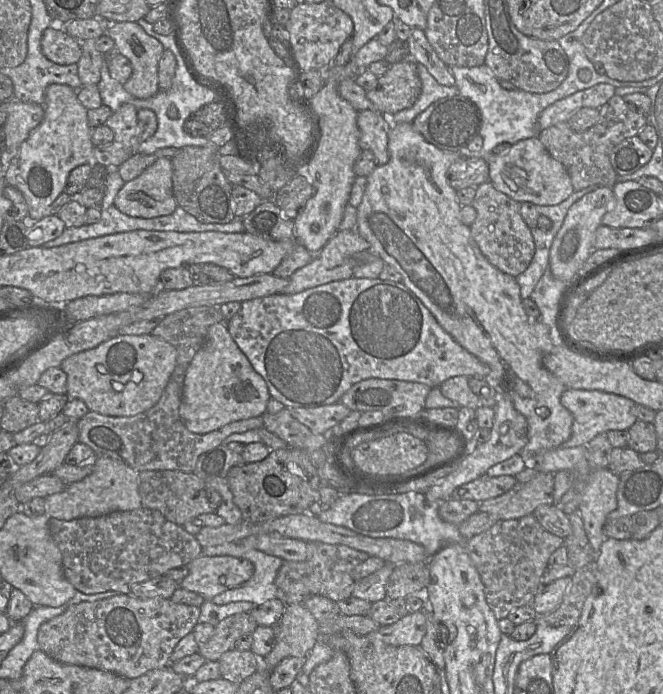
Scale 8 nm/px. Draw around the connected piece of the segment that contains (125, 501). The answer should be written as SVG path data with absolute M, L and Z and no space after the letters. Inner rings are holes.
M108 456L94 458L90 475L45 498L46 514L58 520L99 517L116 511L132 511L142 507L139 494L139 472Z

